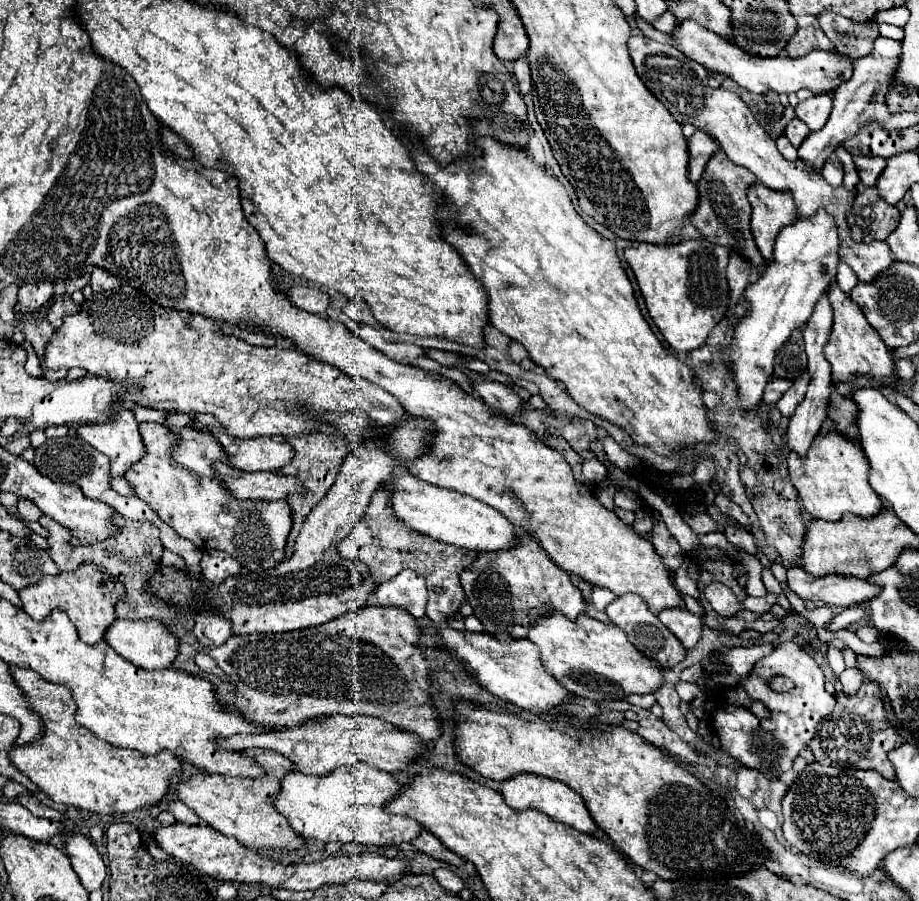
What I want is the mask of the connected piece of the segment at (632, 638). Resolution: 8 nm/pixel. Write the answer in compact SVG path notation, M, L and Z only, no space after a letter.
M623 594L623 596L615 598L615 600L605 608L605 614L611 618L611 622L613 622L615 626L619 626L619 628L627 634L629 642L631 642L637 650L641 650L645 656L649 656L649 658L653 658L655 662L659 662L663 668L673 668L675 664L679 664L679 662L685 658L687 650L683 650L683 644L659 622L659 618L657 618L655 614L651 614L651 612L647 610L647 604L645 604L643 598L639 598L637 594Z

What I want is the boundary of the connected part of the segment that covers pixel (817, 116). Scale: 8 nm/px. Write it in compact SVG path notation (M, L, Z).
M821 94L821 96L813 96L805 102L799 102L795 108L795 116L799 120L803 120L809 130L821 130L831 114L831 96L829 94Z

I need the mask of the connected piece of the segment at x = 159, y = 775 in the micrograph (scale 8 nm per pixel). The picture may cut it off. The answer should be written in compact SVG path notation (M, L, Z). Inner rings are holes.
M11 666L11 674L31 702L31 708L43 718L45 734L39 742L31 742L31 746L13 748L9 758L53 802L95 814L123 814L149 808L163 800L169 792L171 778L181 770L181 758L169 750L161 750L157 756L145 756L135 750L111 746L91 734L91 730L79 726L75 720L75 700L65 686L55 686L39 678L33 670L17 666Z

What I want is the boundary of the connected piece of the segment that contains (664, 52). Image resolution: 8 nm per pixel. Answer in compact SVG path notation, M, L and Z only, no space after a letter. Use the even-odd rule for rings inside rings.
M645 36L629 38L627 46L629 46L629 54L631 54L631 60L633 60L633 66L639 74L639 78L649 88L649 92L659 102L663 102L663 106L671 112L671 116L679 124L693 124L695 128L707 132L721 146L721 150L729 156L729 160L733 160L739 166L747 166L757 176L757 180L763 182L767 188L789 190L795 198L795 206L801 216L813 216L819 206L827 208L827 212L835 218L837 228L839 228L839 238L841 238L839 256L841 256L841 260L845 260L851 266L851 270L859 276L861 282L871 282L879 272L887 270L895 262L893 254L885 242L873 240L869 244L865 244L865 242L857 244L851 240L847 212L851 208L853 194L849 190L845 190L843 186L841 188L829 186L821 178L819 172L813 172L801 160L787 162L779 154L775 142L767 136L761 122L755 118L753 110L735 92L711 88L707 82L709 72L701 64L697 64L689 58L683 58L683 54L677 48L673 48L669 44L655 42Z

